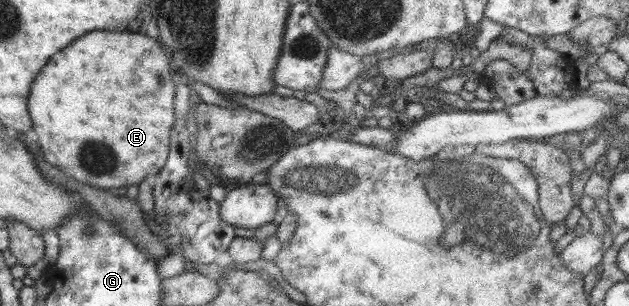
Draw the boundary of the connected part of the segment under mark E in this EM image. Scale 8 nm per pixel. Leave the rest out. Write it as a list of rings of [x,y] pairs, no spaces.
[[[88,32],[80,38],[76,38],[72,44],[68,44],[60,52],[56,52],[46,62],[46,66],[36,74],[36,78],[32,80],[27,96],[27,111],[31,121],[31,129],[36,133],[35,136],[38,136],[39,150],[42,150],[44,161],[54,168],[64,170],[64,174],[68,174],[70,178],[78,180],[81,184],[88,184],[104,190],[138,185],[144,179],[154,176],[166,163],[169,154],[168,134],[170,134],[170,128],[174,122],[172,80],[170,80],[168,62],[170,62],[170,58],[164,54],[164,50],[154,40],[150,40],[142,34],[130,34],[130,32]]]

